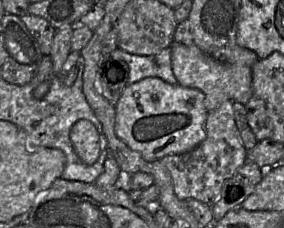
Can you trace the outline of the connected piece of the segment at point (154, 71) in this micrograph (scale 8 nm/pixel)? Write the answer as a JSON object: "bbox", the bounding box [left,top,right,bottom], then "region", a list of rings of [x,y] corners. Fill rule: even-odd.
{"bbox":[110,47,178,84],"region":[[[118,47],[110,52],[110,55],[114,59],[124,60],[128,64],[128,84],[147,77],[158,77],[169,84],[178,83],[172,71],[170,47],[152,55],[136,55]]]}

